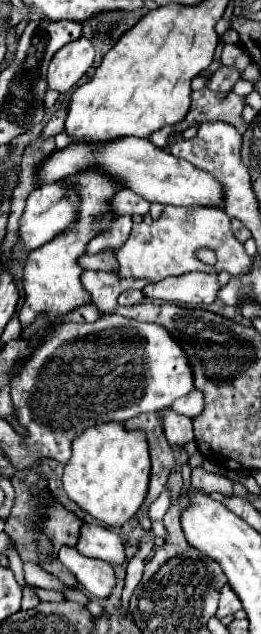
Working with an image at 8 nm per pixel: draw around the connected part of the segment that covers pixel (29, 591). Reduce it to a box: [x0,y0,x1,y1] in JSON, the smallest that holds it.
[21,584,41,610]

